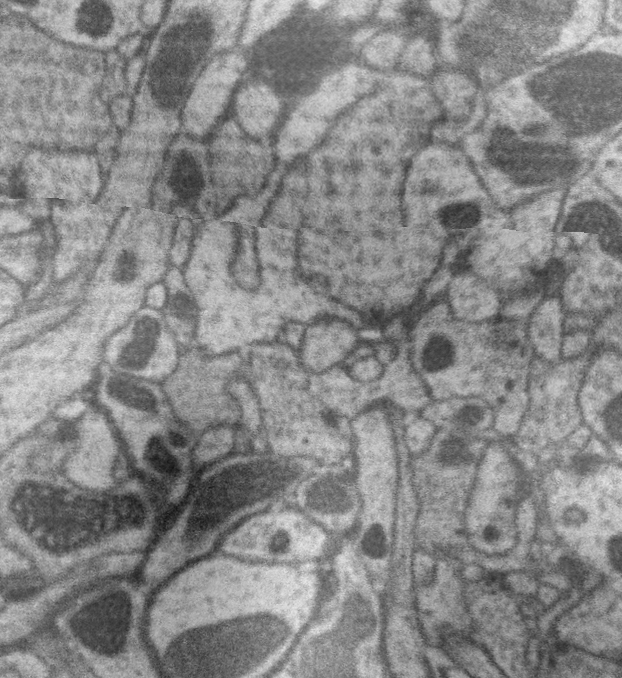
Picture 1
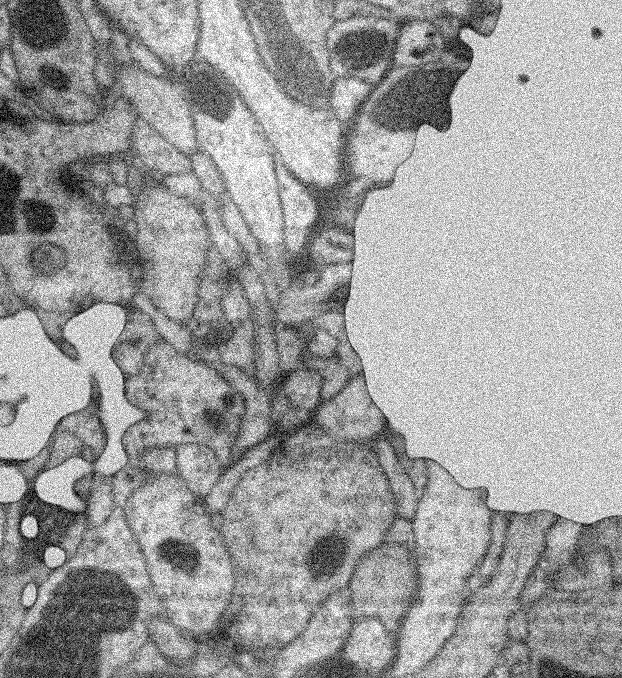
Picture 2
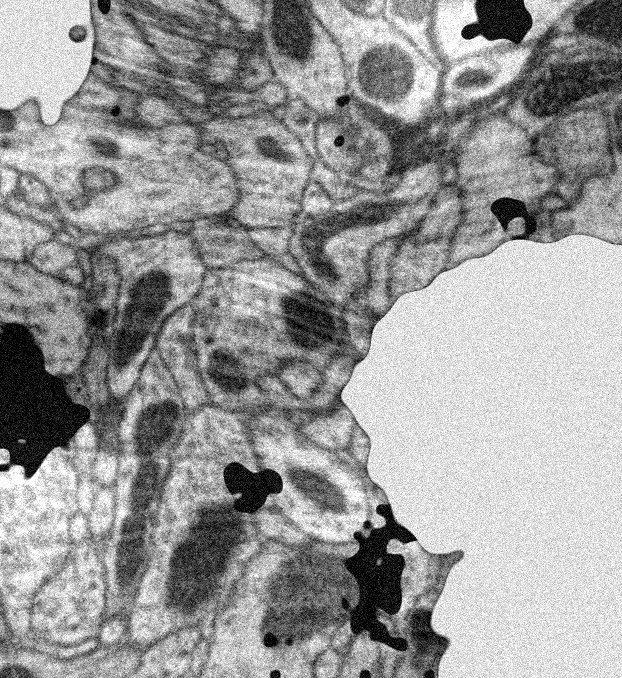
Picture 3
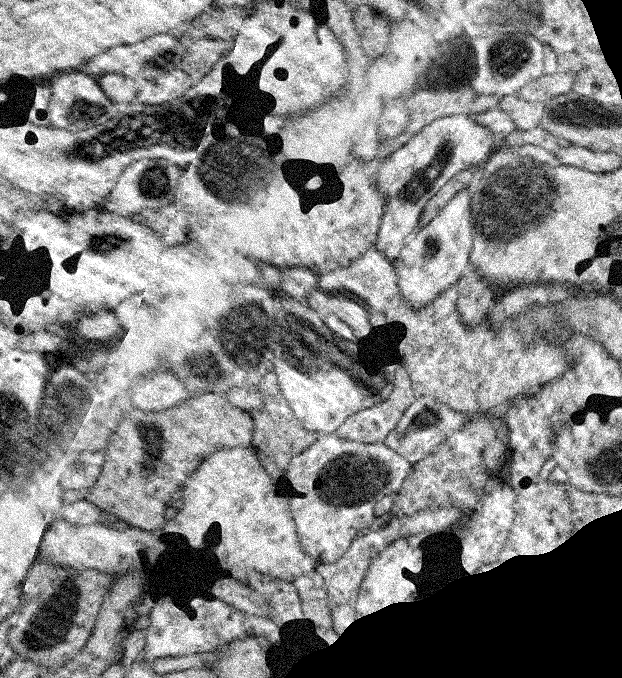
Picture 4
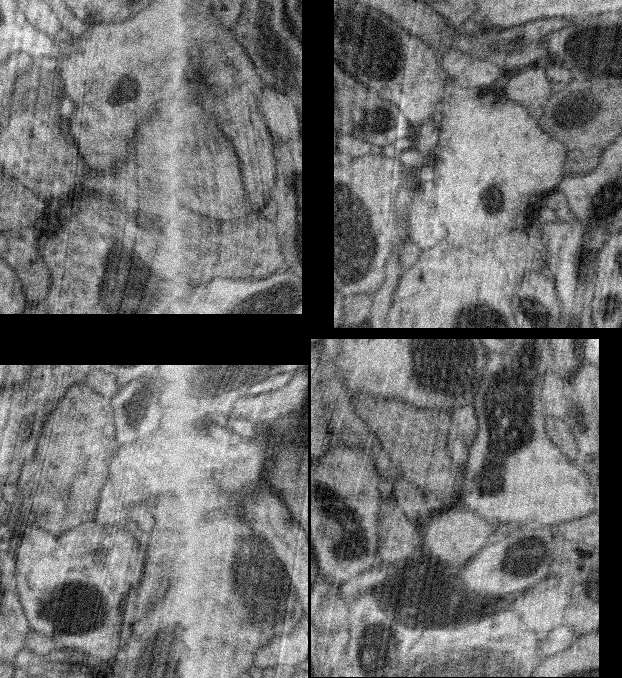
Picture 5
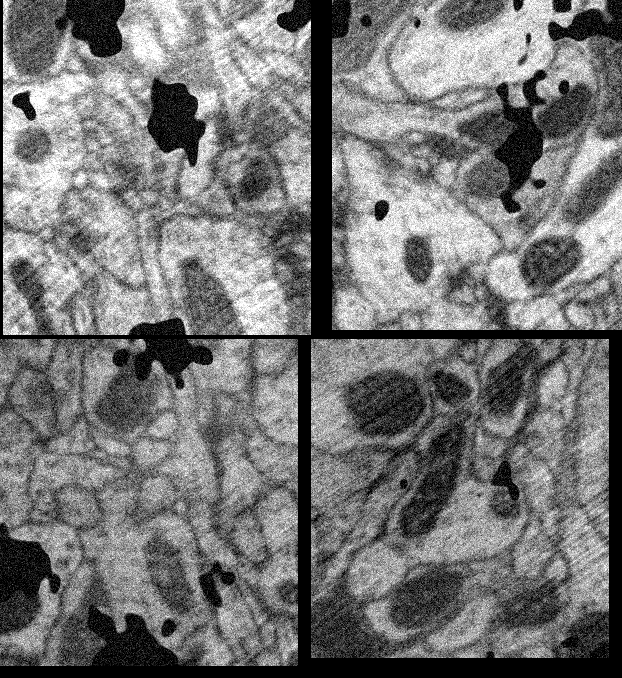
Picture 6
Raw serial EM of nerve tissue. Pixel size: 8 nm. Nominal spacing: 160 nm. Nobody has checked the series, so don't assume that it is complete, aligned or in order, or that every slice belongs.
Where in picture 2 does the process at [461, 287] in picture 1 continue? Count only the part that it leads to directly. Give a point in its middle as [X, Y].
[199, 467]

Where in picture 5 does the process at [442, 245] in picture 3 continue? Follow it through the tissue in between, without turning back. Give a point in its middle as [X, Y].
[425, 228]

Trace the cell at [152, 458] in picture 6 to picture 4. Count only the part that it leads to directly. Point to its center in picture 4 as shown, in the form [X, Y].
[349, 309]

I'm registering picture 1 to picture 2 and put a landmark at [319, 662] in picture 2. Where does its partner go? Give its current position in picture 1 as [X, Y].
[301, 91]

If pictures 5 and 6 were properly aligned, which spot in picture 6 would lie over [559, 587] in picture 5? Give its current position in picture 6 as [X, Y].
[456, 629]

